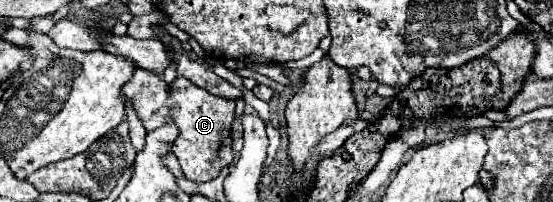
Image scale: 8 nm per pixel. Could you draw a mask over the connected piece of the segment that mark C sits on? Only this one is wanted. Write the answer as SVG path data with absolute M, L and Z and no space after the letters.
M140 67L134 71L132 79L122 87L122 97L126 105L132 105L146 131L154 131L160 125L166 125L168 121L176 123L180 135L172 145L172 153L178 157L186 179L196 183L212 181L220 175L224 167L232 163L234 151L230 125L234 121L236 107L232 99L212 95L206 89L194 85L192 81L186 81L186 77L176 77L172 83L166 83L158 73Z

